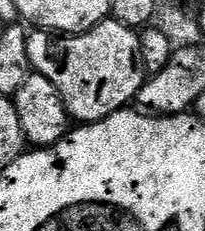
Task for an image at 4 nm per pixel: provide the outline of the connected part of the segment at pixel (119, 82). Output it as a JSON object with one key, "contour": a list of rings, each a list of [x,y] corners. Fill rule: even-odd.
{"contour":[[[107,20],[83,34],[59,34],[48,30],[31,29],[28,33],[28,56],[30,65],[43,74],[60,92],[66,112],[78,124],[99,122],[118,110],[127,109],[137,99],[142,83],[148,75],[142,68],[142,39],[139,31],[122,22]]]}

